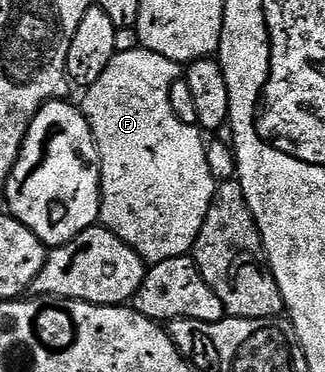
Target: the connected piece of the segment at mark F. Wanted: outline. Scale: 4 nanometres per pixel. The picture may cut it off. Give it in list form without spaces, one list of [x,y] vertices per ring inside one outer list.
[[[142,47],[135,51],[117,52],[111,59],[109,66],[103,71],[103,75],[99,77],[94,85],[90,85],[84,90],[85,102],[80,102],[79,105],[81,112],[84,113],[85,118],[89,121],[94,139],[97,140],[97,150],[101,160],[100,224],[113,232],[119,239],[123,239],[123,243],[127,243],[127,247],[135,250],[146,263],[175,259],[194,252],[197,242],[201,240],[201,232],[205,227],[205,221],[208,220],[209,213],[213,210],[213,199],[217,196],[219,188],[219,182],[214,177],[211,164],[208,162],[207,141],[201,138],[203,136],[202,130],[197,125],[183,123],[183,119],[179,119],[179,115],[175,115],[171,93],[173,85],[177,81],[182,80],[182,77],[183,69],[178,62],[171,59],[163,59],[163,55],[159,55],[150,49]]]

